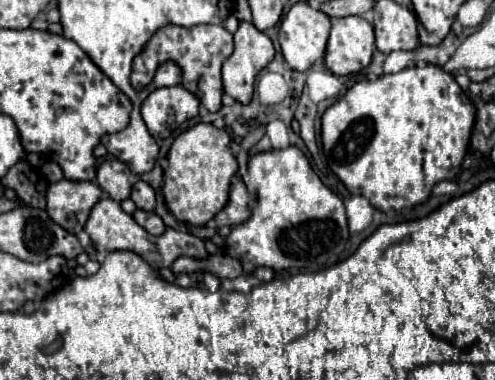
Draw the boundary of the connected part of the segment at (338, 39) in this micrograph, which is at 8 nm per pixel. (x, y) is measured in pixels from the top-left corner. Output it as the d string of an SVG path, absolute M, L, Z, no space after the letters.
M362 16L334 18L326 44L326 66L338 74L354 74L364 70L374 54L374 28Z

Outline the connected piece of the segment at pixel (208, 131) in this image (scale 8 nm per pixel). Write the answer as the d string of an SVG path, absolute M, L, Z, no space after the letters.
M196 124L182 132L170 146L168 170L164 172L164 198L168 210L180 222L192 226L204 226L212 220L228 202L232 176L238 172L238 162L230 150L228 132L214 128L212 124Z

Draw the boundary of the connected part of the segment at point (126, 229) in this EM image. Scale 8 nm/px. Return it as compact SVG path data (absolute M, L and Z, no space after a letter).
M102 198L90 212L90 218L84 226L84 230L88 232L94 248L98 252L106 250L130 250L134 254L138 254L142 260L146 260L154 270L158 268L170 268L172 262L180 256L188 256L188 258L196 258L196 260L204 260L208 258L208 252L204 248L204 242L188 232L178 232L174 228L166 228L164 234L160 236L152 236L146 230L142 230L142 226L138 226L134 222L134 218L130 214L126 214L118 202L114 202L112 198Z

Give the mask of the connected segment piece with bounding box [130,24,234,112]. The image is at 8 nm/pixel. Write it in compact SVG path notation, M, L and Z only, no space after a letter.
M166 24L164 28L154 32L154 36L146 42L144 50L132 60L130 82L136 90L142 90L144 86L148 86L152 82L154 72L160 64L164 64L168 60L174 60L182 70L182 86L188 92L192 92L208 112L218 112L220 110L220 100L222 100L222 94L224 94L220 68L222 68L222 62L232 52L234 52L232 34L224 26L198 24L198 26L192 26L192 28L184 28L184 26L176 26L176 24Z

